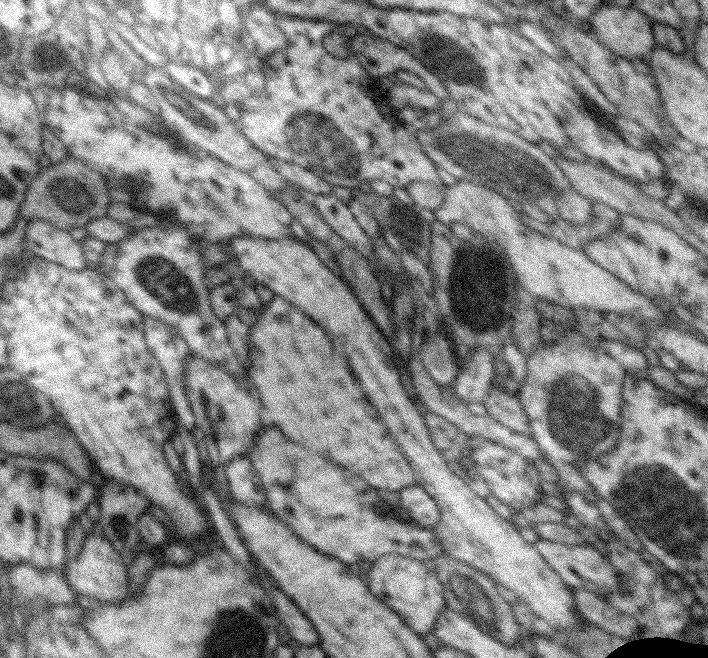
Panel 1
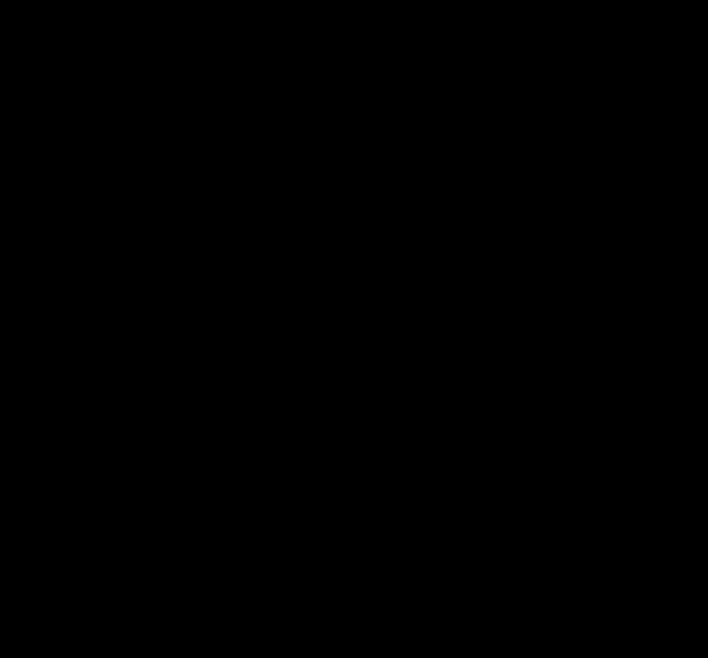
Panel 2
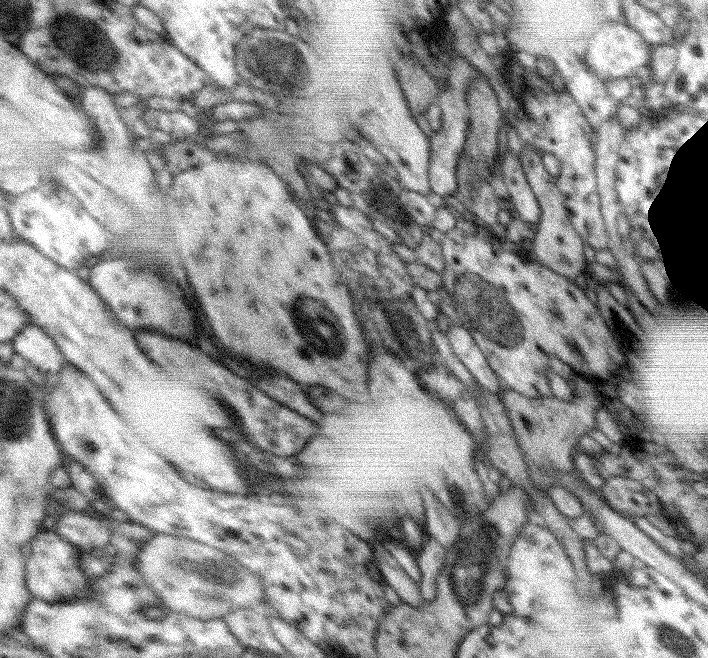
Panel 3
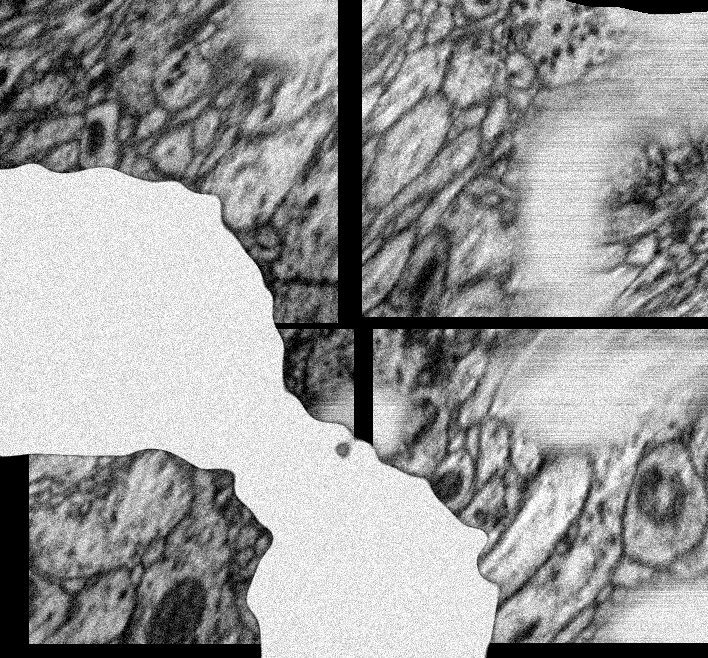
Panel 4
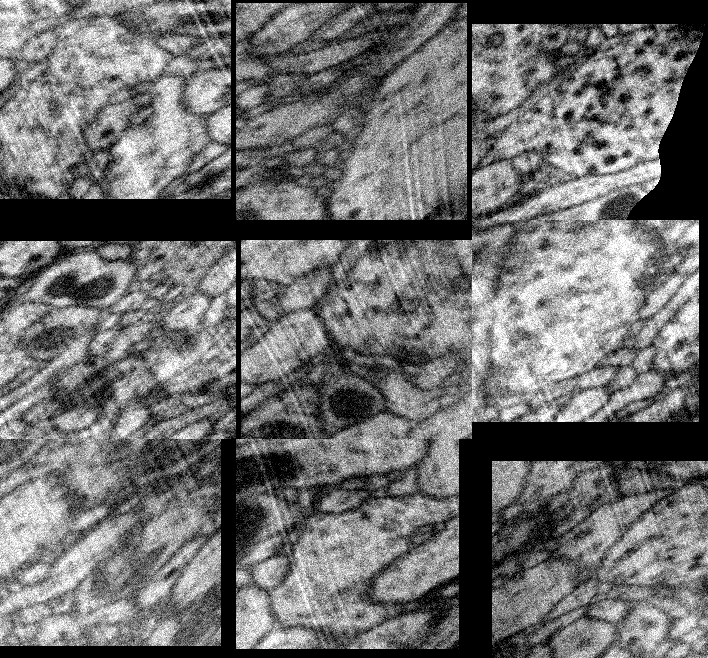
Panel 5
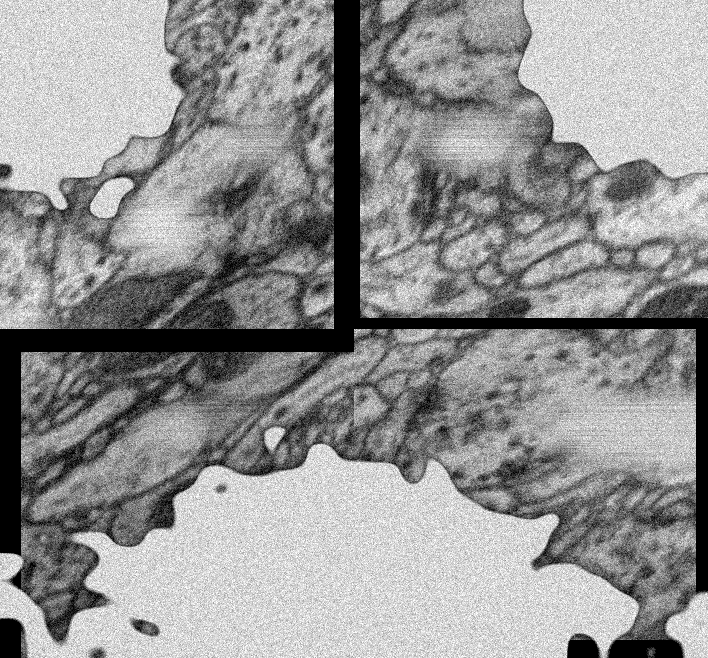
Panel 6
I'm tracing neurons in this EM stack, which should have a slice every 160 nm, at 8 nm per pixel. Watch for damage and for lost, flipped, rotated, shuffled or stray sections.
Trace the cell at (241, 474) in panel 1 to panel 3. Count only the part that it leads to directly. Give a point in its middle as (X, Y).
(207, 412)

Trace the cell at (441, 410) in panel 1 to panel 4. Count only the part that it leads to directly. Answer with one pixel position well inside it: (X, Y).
(149, 502)

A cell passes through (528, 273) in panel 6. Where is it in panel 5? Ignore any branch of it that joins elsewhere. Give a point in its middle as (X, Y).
(249, 617)

